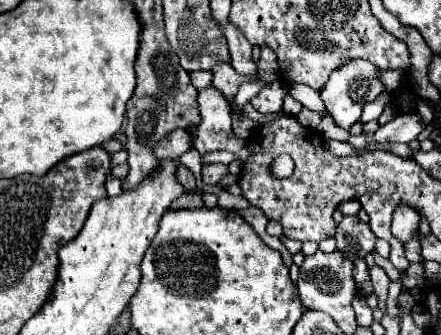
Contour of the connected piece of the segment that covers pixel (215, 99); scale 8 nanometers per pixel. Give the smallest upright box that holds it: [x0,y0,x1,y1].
[195,88,253,162]

